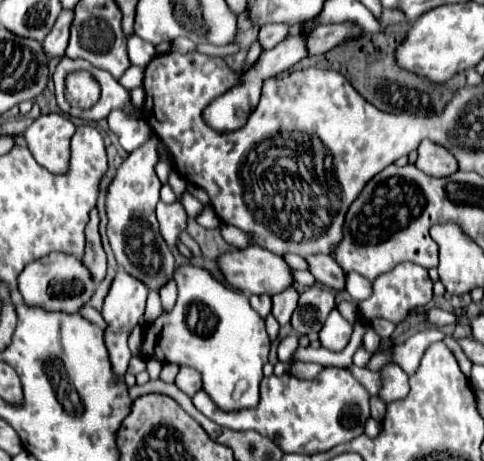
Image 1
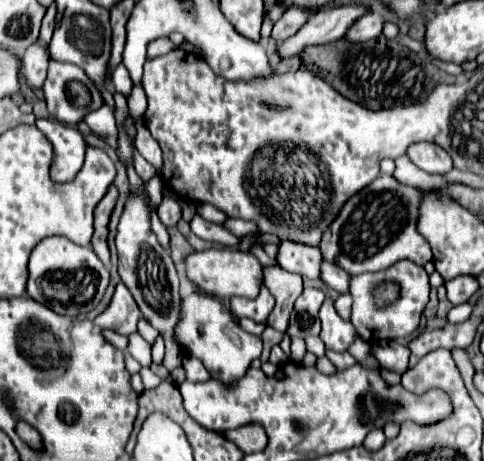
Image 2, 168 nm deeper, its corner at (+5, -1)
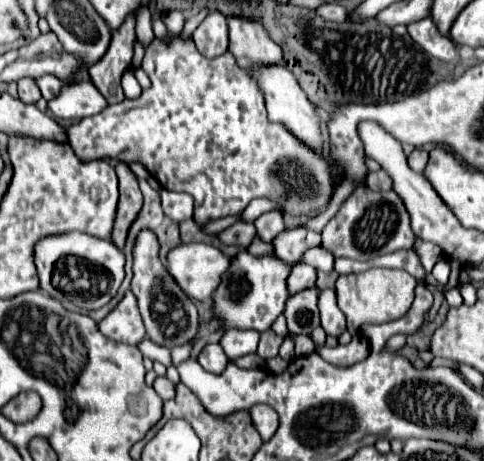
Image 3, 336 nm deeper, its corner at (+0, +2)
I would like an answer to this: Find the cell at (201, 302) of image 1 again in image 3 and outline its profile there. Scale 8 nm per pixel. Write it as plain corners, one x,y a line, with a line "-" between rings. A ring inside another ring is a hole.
229,330
225,338
221,340
221,346
229,360
241,358
245,354
251,354
257,350
259,332
257,330

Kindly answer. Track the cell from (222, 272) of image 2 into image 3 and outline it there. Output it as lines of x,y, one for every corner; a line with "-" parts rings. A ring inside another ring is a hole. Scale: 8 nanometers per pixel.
189,242
189,244
179,244
169,250
167,254
167,270
175,278
175,282
181,286
181,290
191,298
205,302
211,298
213,290
219,286
219,278
227,272
229,268
229,256
223,254
219,248
203,242

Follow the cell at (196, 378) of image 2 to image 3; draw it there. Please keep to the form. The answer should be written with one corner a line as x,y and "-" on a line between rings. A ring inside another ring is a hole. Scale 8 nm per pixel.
207,344
199,354
199,364
213,374
221,374
229,364
229,358
225,356
219,344

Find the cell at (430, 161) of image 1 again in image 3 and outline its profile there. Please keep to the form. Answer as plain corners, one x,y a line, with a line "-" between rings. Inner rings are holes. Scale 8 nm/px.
415,148
411,154
409,154
409,166
415,170
415,172
423,172
425,166
427,166
427,150
425,148

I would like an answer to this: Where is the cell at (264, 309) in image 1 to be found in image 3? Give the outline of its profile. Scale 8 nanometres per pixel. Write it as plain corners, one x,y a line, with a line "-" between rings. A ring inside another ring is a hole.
315,246
305,250
299,262
285,262
277,258
275,254
263,254
263,258
255,258
247,250
239,250
235,256
231,256
229,270
221,276
221,282
217,290
213,292
213,316
221,322
221,330
209,336
209,342
219,342
225,330
229,328
253,328
259,332
265,332
271,328
271,324
277,320
277,316
283,312
285,302
289,298
287,290
287,276
295,264
317,264
317,270
331,272
333,270
333,254
325,250
323,246

